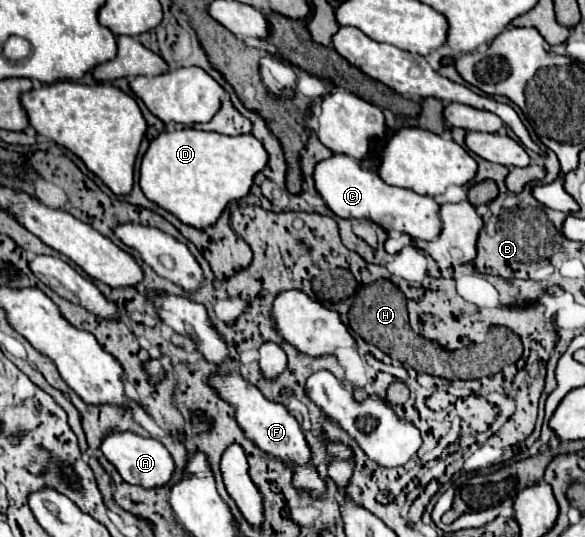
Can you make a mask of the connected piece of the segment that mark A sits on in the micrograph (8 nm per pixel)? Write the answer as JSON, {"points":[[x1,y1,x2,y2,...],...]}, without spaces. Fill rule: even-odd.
{"points":[[118,430,108,432,102,438,100,450,106,456,106,460,110,464,114,464,114,468,118,470,118,474,126,482,130,482,130,484,138,484,138,486,144,486,144,488,164,486,170,480,172,472,174,472,172,456,164,448,164,444,160,444,154,438,142,438,142,436,138,436,138,434,130,432,130,430,126,430,126,432,118,432]]}

